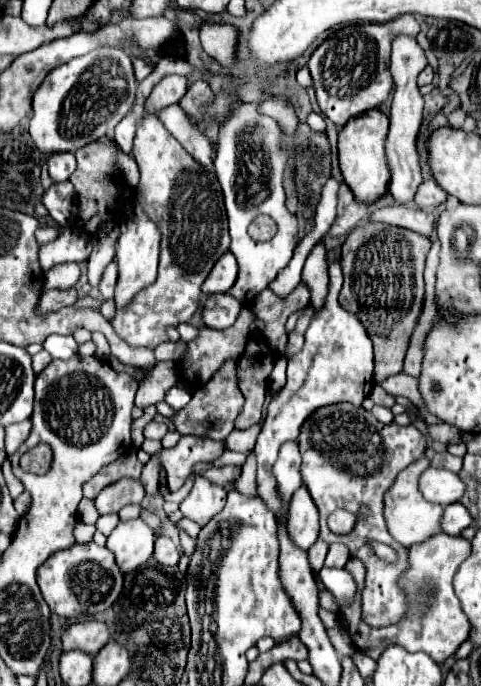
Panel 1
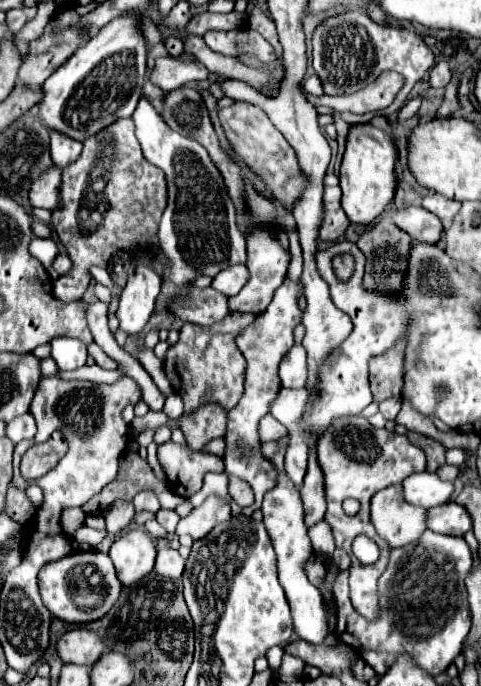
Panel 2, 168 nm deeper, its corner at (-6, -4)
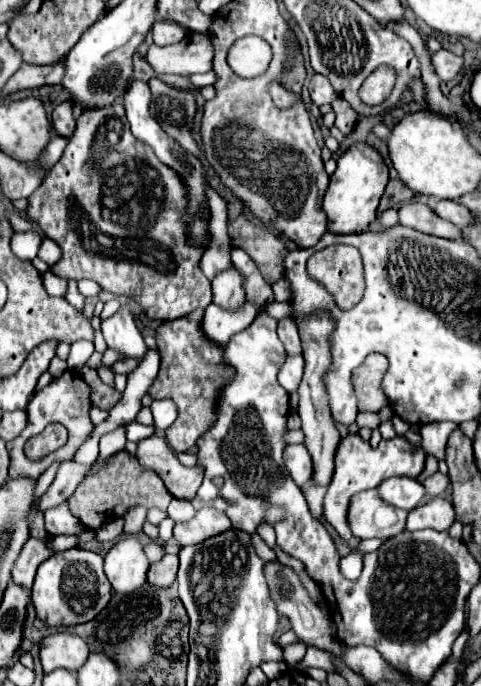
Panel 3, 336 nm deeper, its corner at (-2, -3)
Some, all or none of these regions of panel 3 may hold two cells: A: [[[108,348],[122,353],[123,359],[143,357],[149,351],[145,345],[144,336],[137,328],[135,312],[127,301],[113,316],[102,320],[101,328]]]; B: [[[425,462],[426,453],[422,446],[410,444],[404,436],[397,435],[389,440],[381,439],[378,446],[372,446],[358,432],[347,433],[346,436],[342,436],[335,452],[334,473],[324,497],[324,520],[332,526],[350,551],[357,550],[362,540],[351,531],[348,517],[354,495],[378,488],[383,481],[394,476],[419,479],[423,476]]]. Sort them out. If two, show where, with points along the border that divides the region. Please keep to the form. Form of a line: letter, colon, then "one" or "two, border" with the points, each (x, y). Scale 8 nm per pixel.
A: one
B: one

